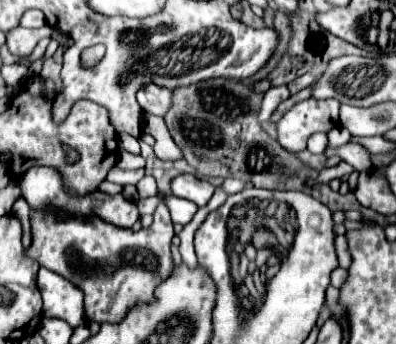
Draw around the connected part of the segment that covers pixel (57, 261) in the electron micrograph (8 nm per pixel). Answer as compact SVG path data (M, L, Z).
M158 204L150 228L138 232L106 226L98 218L60 220L56 214L32 210L32 246L26 254L82 288L86 318L102 324L120 322L130 306L154 298L154 286L164 282L174 266L170 258L172 238L174 230L166 204Z

